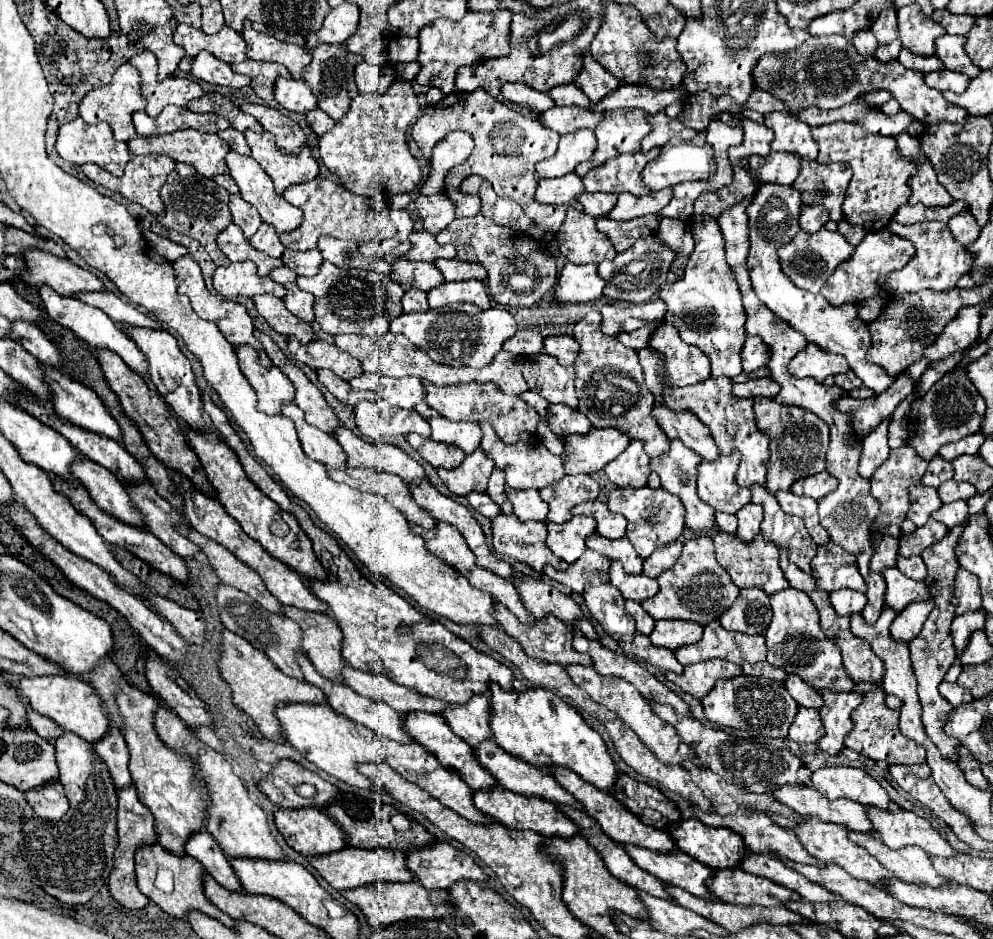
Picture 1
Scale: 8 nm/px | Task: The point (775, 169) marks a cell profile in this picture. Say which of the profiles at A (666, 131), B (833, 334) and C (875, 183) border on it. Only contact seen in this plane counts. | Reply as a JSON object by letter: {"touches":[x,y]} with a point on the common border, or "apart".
{"A":"apart","B":{"touches":[776,182]},"C":"apart"}

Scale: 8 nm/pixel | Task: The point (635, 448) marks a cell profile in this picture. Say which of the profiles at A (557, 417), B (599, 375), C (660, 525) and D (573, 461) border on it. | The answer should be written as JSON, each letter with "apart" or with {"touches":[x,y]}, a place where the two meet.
{"A":"apart","B":{"touches":[643,447]},"C":{"touches":[632,486]},"D":{"touches":[618,455]}}

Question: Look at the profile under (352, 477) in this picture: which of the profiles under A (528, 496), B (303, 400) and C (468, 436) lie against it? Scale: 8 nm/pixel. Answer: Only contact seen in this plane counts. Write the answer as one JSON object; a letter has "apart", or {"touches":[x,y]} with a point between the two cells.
{"A":"apart","B":"apart","C":"apart"}

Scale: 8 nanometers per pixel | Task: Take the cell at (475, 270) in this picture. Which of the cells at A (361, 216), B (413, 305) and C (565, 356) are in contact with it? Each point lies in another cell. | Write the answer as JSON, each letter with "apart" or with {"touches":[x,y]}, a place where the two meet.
{"A":"apart","B":"apart","C":"apart"}

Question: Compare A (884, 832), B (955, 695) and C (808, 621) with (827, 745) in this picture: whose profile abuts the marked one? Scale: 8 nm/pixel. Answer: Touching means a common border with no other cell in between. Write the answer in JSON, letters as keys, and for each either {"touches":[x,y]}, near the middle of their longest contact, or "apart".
{"A":"apart","B":"apart","C":{"touches":[837,691]}}

